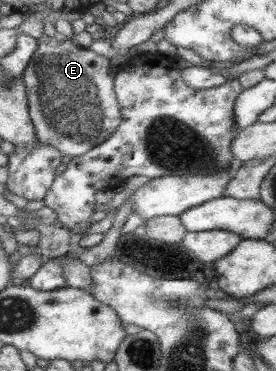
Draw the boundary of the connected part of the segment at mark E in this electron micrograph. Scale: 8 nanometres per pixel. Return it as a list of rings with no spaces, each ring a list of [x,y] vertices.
[[[43,34],[37,39],[37,47],[21,75],[28,99],[28,114],[37,141],[52,145],[63,156],[72,158],[89,151],[111,135],[119,125],[120,111],[113,89],[114,75],[109,72],[109,68],[107,57],[97,55],[88,48],[74,46],[70,38],[59,42]]]

